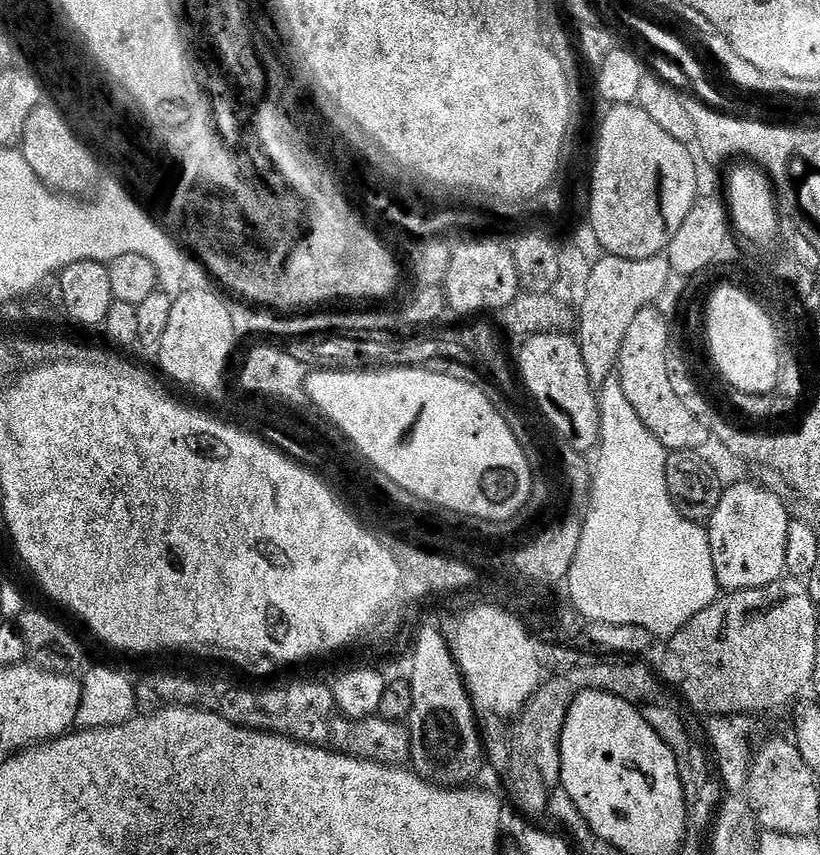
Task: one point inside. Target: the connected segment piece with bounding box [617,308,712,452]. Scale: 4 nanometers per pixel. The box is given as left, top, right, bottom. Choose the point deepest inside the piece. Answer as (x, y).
(642, 368)

